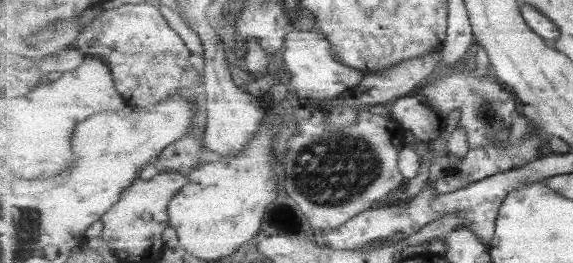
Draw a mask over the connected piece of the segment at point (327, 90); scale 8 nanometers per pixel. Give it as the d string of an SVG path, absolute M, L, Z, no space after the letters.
M292 25L285 40L283 61L291 75L287 87L293 90L302 104L337 101L345 91L360 85L366 76L357 68L348 66L338 60L332 43L317 27L309 31L301 31L297 25Z

